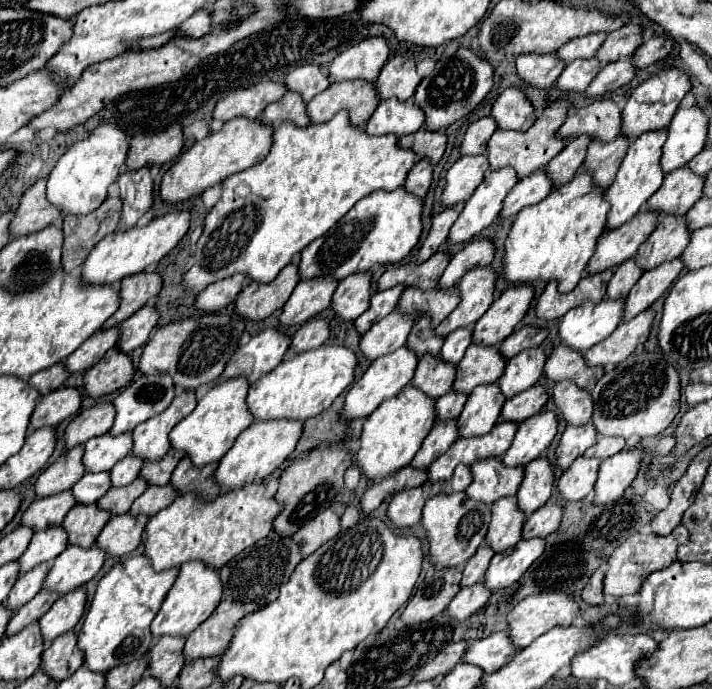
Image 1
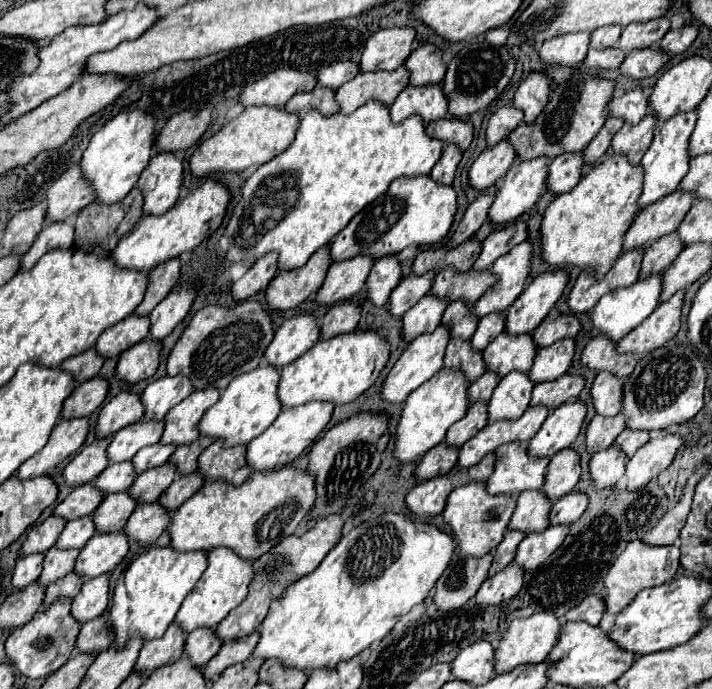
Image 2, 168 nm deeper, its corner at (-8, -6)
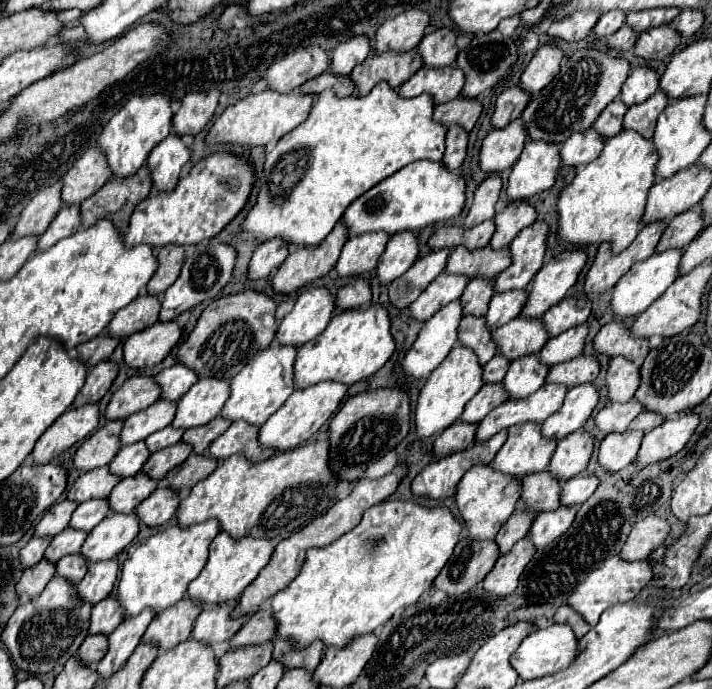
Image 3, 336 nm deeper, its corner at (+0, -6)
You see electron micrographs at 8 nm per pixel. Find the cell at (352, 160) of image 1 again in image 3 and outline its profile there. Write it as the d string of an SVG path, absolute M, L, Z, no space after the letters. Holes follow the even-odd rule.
M378 83L368 95L364 97L342 97L338 99L332 91L322 91L312 109L310 109L310 115L304 123L300 123L296 129L292 129L288 135L284 135L276 147L272 151L266 153L266 161L264 161L264 169L262 169L262 175L260 175L260 191L258 191L258 197L256 197L256 203L254 207L248 211L248 215L244 217L240 229L242 229L242 235L254 239L254 241L270 241L270 239L282 239L286 245L290 247L314 247L314 245L320 245L322 239L332 231L332 227L336 225L336 221L344 215L346 207L360 195L364 195L368 189L372 189L376 183L380 183L382 179L394 175L398 169L402 169L404 165L408 163L414 163L414 161L440 161L442 155L444 155L444 137L446 137L446 127L438 125L432 121L432 111L434 111L434 103L430 103L430 95L418 95L414 99L402 99L398 97L396 89L392 89L388 83Z

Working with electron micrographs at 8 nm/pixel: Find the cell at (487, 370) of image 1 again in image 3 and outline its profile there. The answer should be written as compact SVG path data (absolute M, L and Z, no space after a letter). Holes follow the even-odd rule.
M516 317L510 323L498 327L492 333L492 341L498 349L498 355L514 361L526 355L536 355L548 341L548 335L540 319L532 321L526 317Z

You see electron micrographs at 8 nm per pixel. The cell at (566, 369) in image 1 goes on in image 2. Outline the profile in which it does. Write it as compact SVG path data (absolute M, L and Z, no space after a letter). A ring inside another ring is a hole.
M602 335L588 341L588 345L582 351L582 363L596 371L612 371L620 379L626 379L630 371L634 371L638 363L638 355L620 355L616 351L616 343L610 343L608 339L602 339Z

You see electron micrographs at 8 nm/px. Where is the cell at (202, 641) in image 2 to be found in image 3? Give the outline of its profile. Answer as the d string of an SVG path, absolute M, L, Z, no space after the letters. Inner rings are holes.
M218 607L218 611L200 611L200 615L194 621L192 629L192 639L204 643L204 645L214 645L230 639L246 619L230 619L230 607Z

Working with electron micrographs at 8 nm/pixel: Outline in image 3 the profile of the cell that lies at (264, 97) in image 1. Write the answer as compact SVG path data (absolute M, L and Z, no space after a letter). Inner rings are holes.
M310 47L310 49L298 49L280 59L278 63L270 65L264 73L262 79L268 83L270 91L278 93L292 93L296 91L302 83L322 75L330 65L330 59L326 51L320 47Z

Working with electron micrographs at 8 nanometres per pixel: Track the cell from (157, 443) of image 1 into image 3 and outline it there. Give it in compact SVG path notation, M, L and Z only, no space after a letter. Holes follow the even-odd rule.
M200 379L176 403L176 417L170 425L176 429L192 429L208 425L218 415L222 403L228 397L230 397L228 381Z

